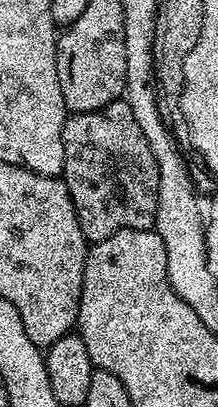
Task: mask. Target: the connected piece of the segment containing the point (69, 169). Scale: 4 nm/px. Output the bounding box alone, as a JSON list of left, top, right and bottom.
[62,101,158,243]

